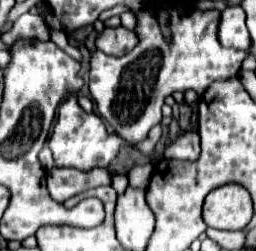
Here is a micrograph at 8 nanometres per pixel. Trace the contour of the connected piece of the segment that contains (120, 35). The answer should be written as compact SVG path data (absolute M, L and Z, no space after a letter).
M118 26L118 28L104 28L102 32L98 32L94 44L96 44L96 50L102 50L104 54L122 56L132 48L134 42L138 42L138 40L132 34L132 30Z

